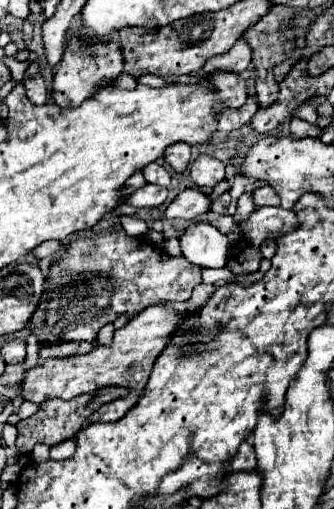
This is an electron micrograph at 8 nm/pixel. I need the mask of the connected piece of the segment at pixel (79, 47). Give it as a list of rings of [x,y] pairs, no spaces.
[[[70,36],[64,56],[54,72],[52,82],[52,98],[60,108],[72,108],[80,106],[84,100],[88,100],[96,90],[106,88],[124,66],[124,56],[118,44],[84,44],[84,40]]]

